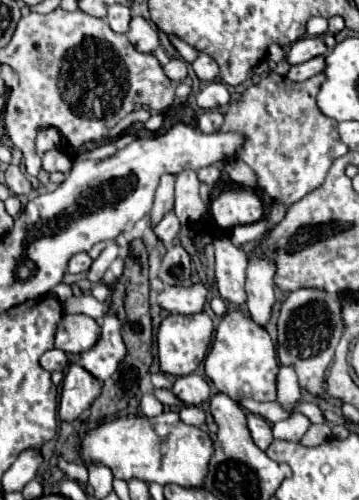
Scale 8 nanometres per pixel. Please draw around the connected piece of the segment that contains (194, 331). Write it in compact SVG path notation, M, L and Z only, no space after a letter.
M169 314L157 332L157 348L159 348L159 362L161 372L171 376L187 376L195 372L195 368L205 360L209 344L213 336L213 322L207 314L193 314L193 316L181 316L181 314Z

